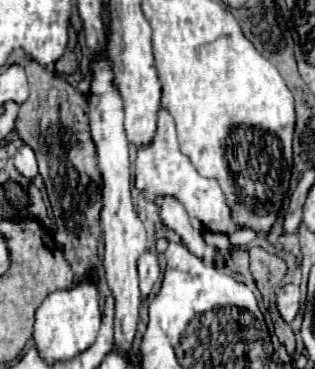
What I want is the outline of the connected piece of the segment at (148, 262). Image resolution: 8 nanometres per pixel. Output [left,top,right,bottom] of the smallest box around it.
[138,252,160,296]

